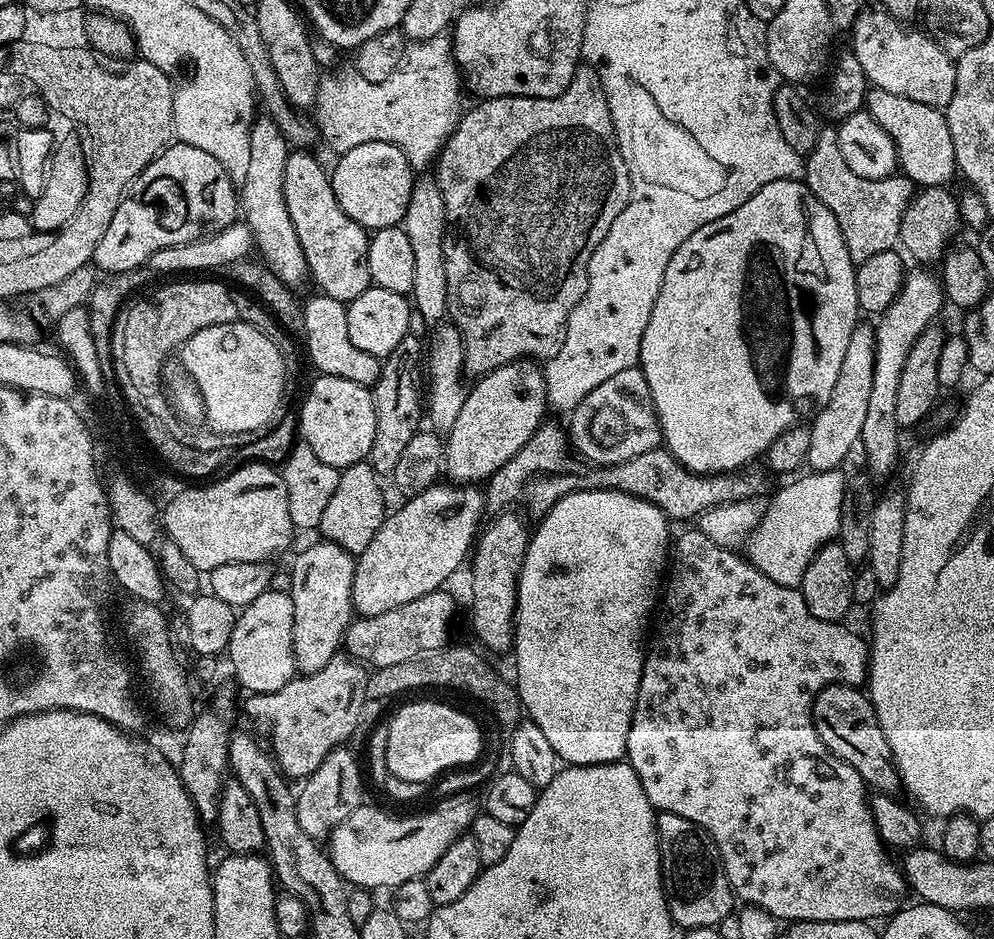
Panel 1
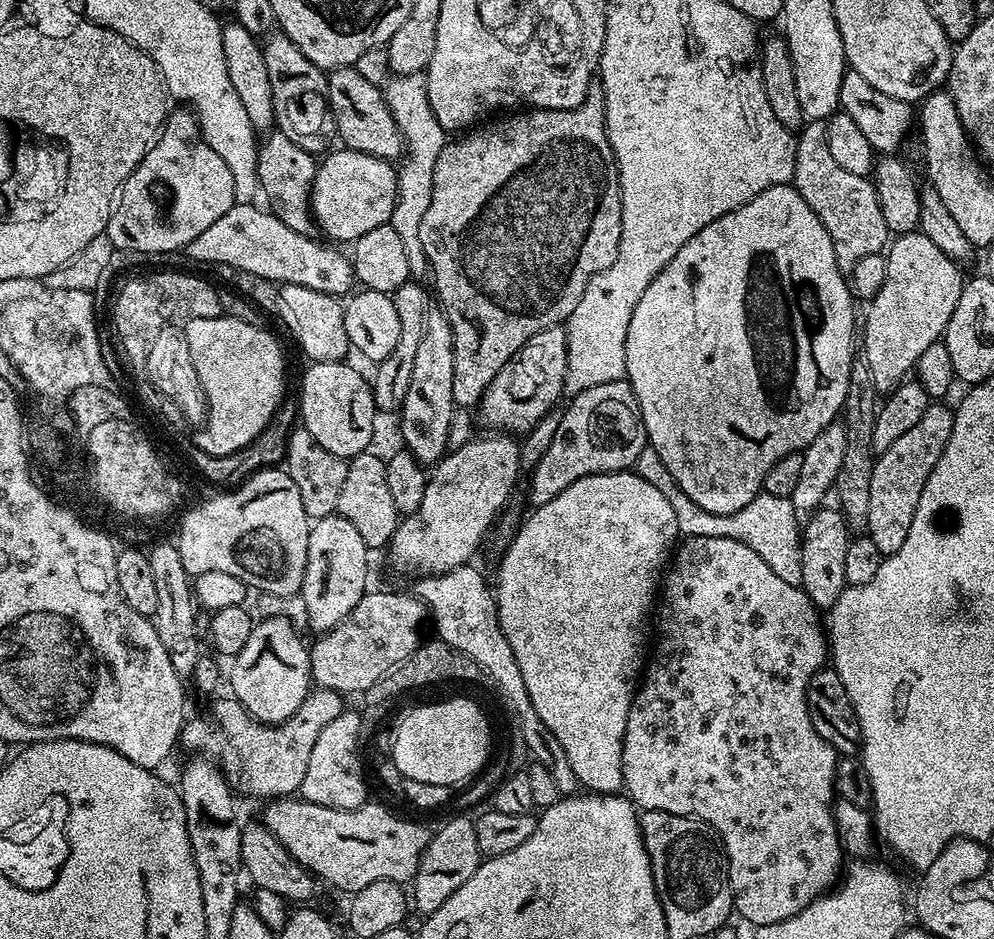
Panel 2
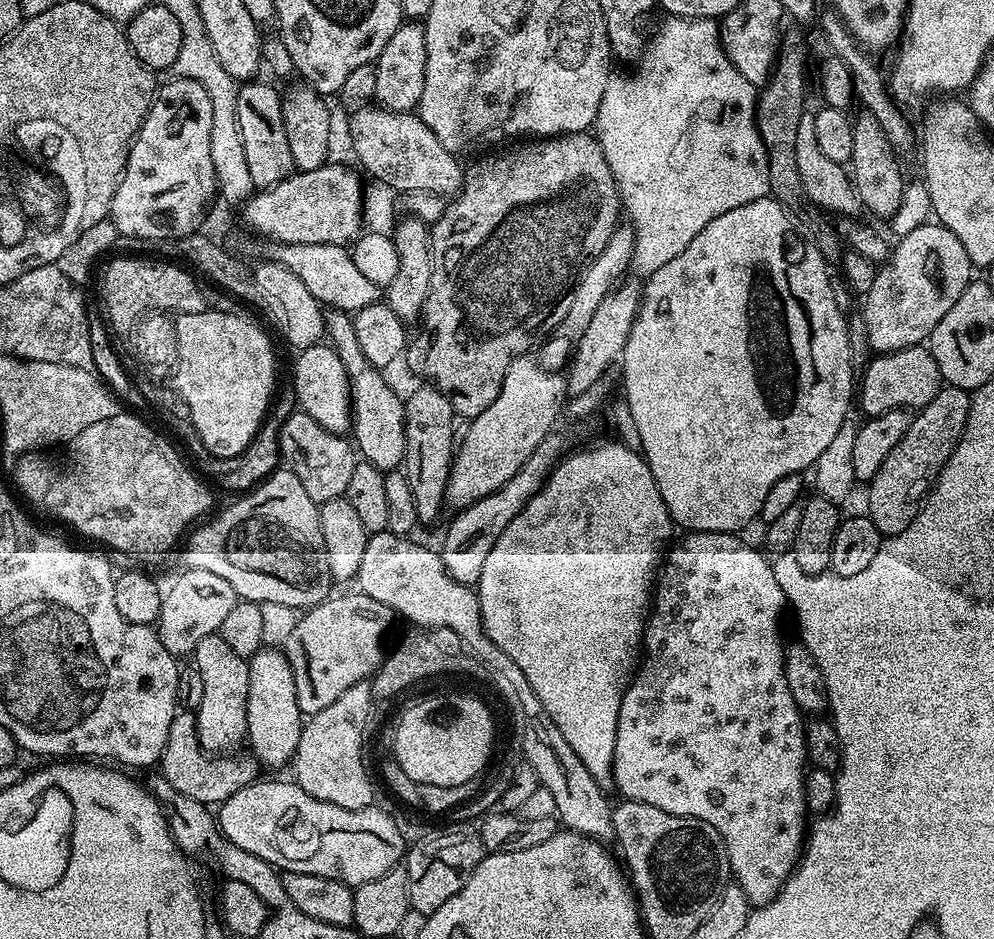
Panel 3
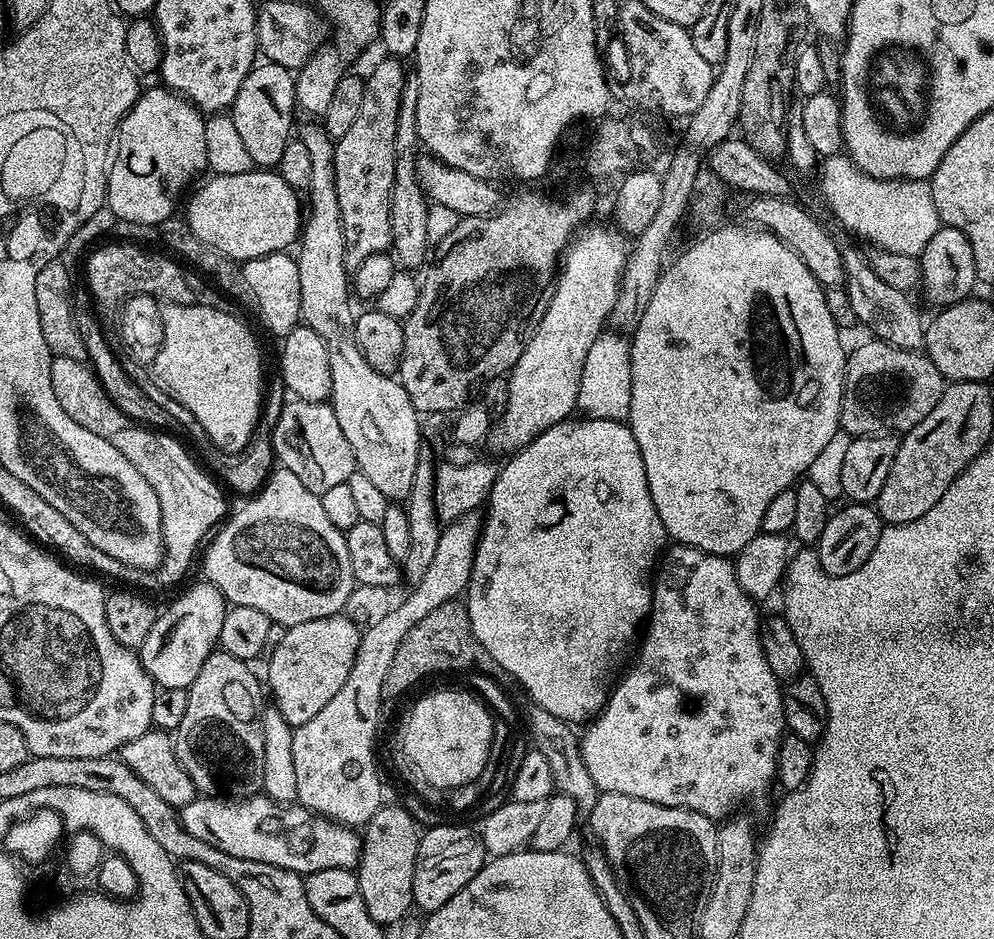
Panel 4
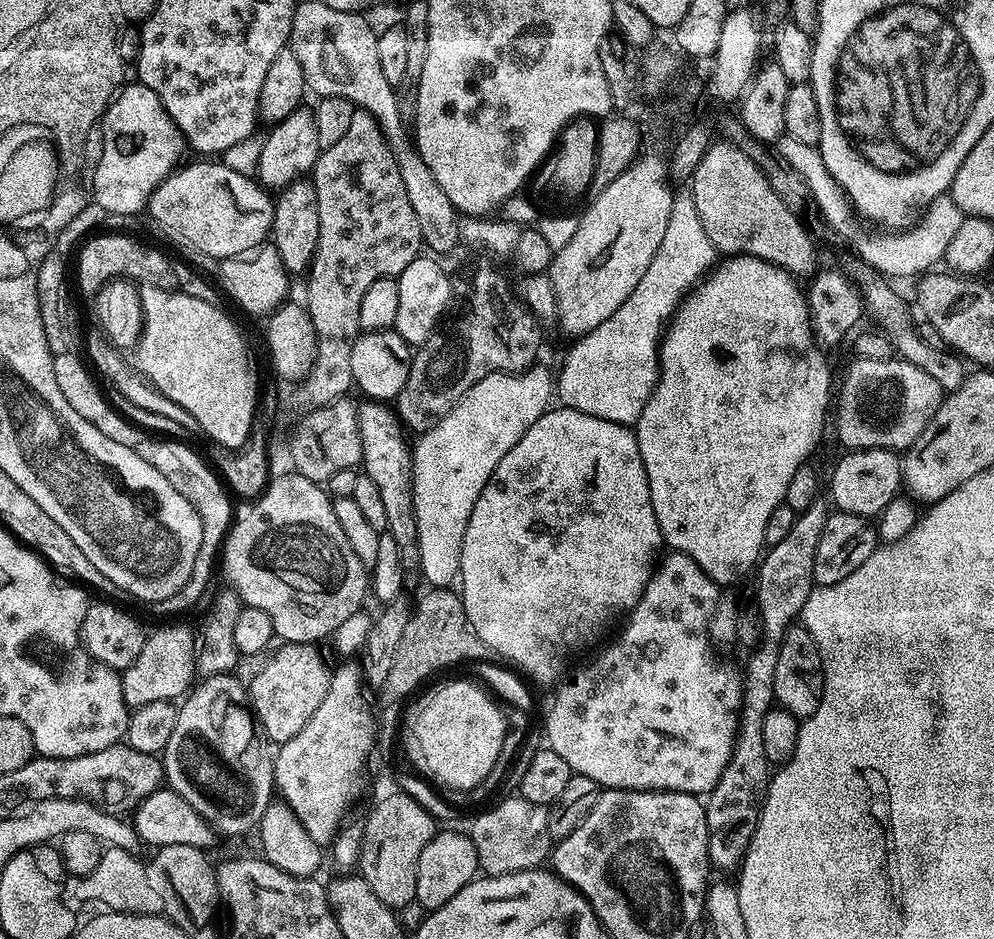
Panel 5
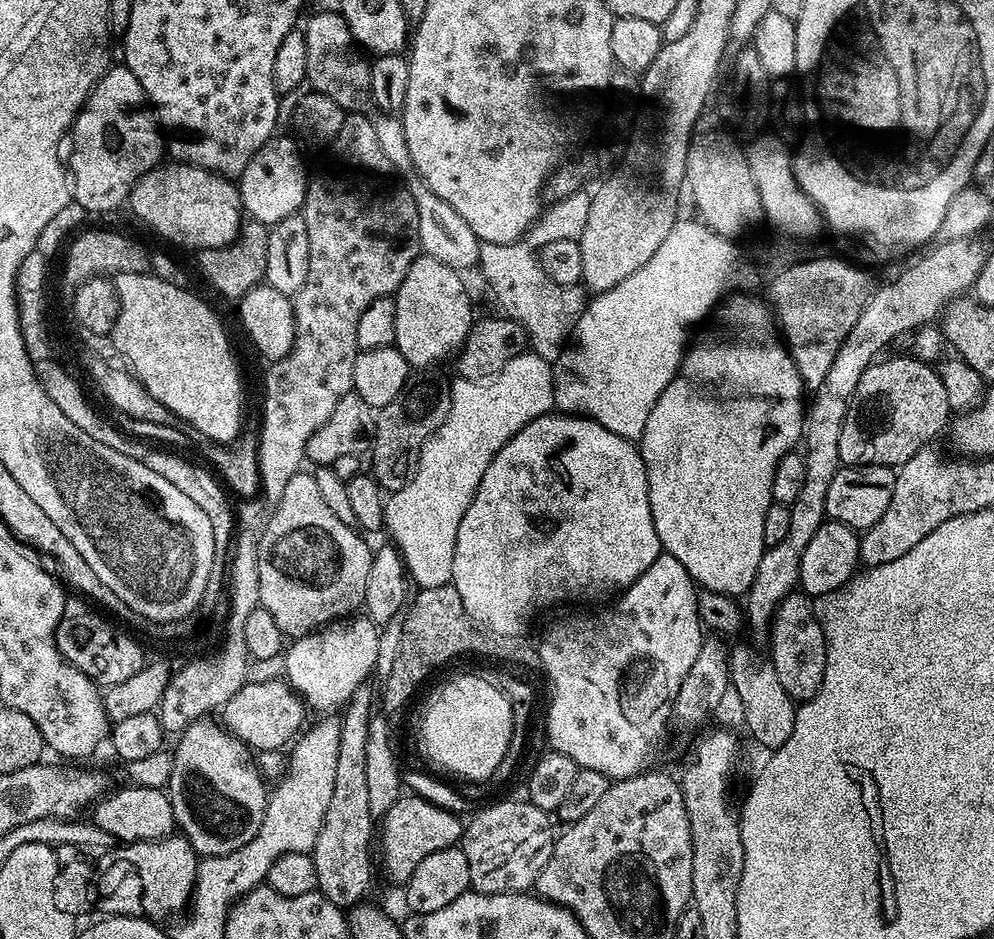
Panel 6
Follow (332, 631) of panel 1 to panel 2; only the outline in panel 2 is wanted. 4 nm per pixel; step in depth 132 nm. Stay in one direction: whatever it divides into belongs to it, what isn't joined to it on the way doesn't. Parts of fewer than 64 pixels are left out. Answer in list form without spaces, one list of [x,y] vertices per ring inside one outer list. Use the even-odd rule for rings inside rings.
[[[333,514],[315,521],[310,530],[310,542],[306,546],[306,574],[298,593],[304,599],[304,612],[313,633],[329,632],[369,591],[368,555],[370,549],[362,542],[362,534],[351,522],[339,514]]]

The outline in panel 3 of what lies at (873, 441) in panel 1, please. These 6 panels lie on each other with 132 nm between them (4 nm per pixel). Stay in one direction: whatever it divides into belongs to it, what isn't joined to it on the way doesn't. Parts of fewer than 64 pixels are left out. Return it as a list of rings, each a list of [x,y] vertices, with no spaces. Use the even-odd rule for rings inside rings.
[[[939,222],[918,226],[896,243],[863,297],[866,334],[871,351],[876,354],[923,345],[972,282],[970,274],[974,272],[962,242]]]

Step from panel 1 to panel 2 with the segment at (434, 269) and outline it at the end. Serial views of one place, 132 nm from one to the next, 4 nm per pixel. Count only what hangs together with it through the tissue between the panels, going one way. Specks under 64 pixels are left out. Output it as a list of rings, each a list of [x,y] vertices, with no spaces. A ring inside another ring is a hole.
[[[429,311],[426,318],[426,330],[422,332],[422,342],[418,342],[418,351],[414,357],[414,374],[406,390],[404,405],[398,410],[400,416],[400,436],[404,439],[403,447],[414,454],[425,466],[435,466],[444,459],[449,451],[448,431],[453,413],[457,411],[454,402],[454,334],[450,322],[443,311]]]

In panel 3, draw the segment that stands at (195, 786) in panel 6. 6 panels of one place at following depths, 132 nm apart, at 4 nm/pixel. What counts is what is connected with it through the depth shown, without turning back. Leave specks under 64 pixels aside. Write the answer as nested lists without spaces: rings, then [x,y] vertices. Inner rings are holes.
[[[220,635],[207,636],[198,642],[194,666],[202,674],[202,702],[194,709],[200,743],[213,754],[228,754],[245,747],[248,738],[246,698],[250,690],[248,660],[234,650]]]

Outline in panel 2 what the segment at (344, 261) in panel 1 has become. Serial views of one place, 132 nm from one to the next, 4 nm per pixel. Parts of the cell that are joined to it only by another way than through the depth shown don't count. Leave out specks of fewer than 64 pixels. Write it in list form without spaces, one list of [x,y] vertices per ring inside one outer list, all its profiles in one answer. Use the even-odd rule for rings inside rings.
[[[278,130],[269,131],[259,141],[256,153],[260,192],[268,199],[267,207],[279,220],[286,222],[290,230],[298,230],[298,234],[303,236],[312,236],[317,231],[312,215],[312,183],[318,167],[317,157],[302,150],[302,146],[294,146],[294,142],[290,142],[290,138]]]

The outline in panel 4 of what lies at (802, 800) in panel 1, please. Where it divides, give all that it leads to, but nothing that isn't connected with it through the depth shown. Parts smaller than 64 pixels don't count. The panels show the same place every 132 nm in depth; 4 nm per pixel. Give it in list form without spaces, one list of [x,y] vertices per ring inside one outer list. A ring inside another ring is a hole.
[[[676,544],[663,553],[654,572],[652,610],[648,614],[646,631],[643,633],[642,643],[639,645],[639,648],[641,647],[640,657],[637,658],[636,665],[632,669],[629,667],[623,673],[625,676],[621,680],[615,681],[614,687],[608,693],[608,700],[604,707],[583,729],[583,731],[585,730],[584,736],[582,732],[579,737],[582,762],[586,762],[586,770],[590,770],[590,778],[594,778],[600,792],[630,794],[634,798],[642,798],[646,802],[658,802],[662,806],[689,808],[692,812],[702,814],[714,822],[720,822],[729,814],[737,811],[736,804],[750,799],[751,796],[760,796],[768,787],[773,787],[776,779],[776,759],[780,749],[780,740],[786,734],[784,693],[782,681],[775,676],[766,660],[766,654],[763,653],[760,641],[762,616],[761,613],[756,613],[756,608],[758,608],[757,601],[745,594],[742,586],[738,586],[736,566],[729,557],[715,556],[697,548],[688,548],[684,544]]]

